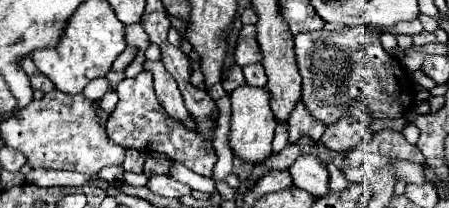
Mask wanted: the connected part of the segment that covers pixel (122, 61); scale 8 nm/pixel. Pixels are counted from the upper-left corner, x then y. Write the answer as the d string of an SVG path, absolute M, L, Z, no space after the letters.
M126 48L116 60L114 60L114 64L112 64L112 72L122 72L130 62L132 62L132 58L136 56L136 50L134 48Z

